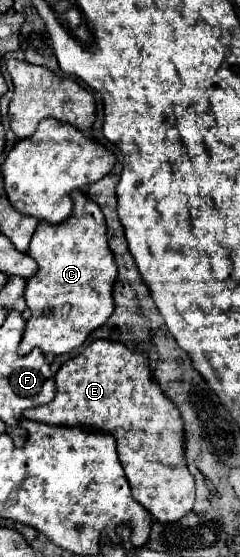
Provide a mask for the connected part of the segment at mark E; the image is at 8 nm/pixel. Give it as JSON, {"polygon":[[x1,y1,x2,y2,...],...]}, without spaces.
{"polygon":[[95,341,81,355,63,363,63,367,55,375,57,393,51,403,25,409,23,417,39,423,51,425,89,425,111,433,117,439,119,461,123,463,125,477,131,485,133,499,141,503,159,523,173,523,185,517,195,503,195,481,187,469,183,457,183,421,179,411,171,405,171,401,163,395,157,383,153,383,147,357,141,351,133,351,115,341]]}

